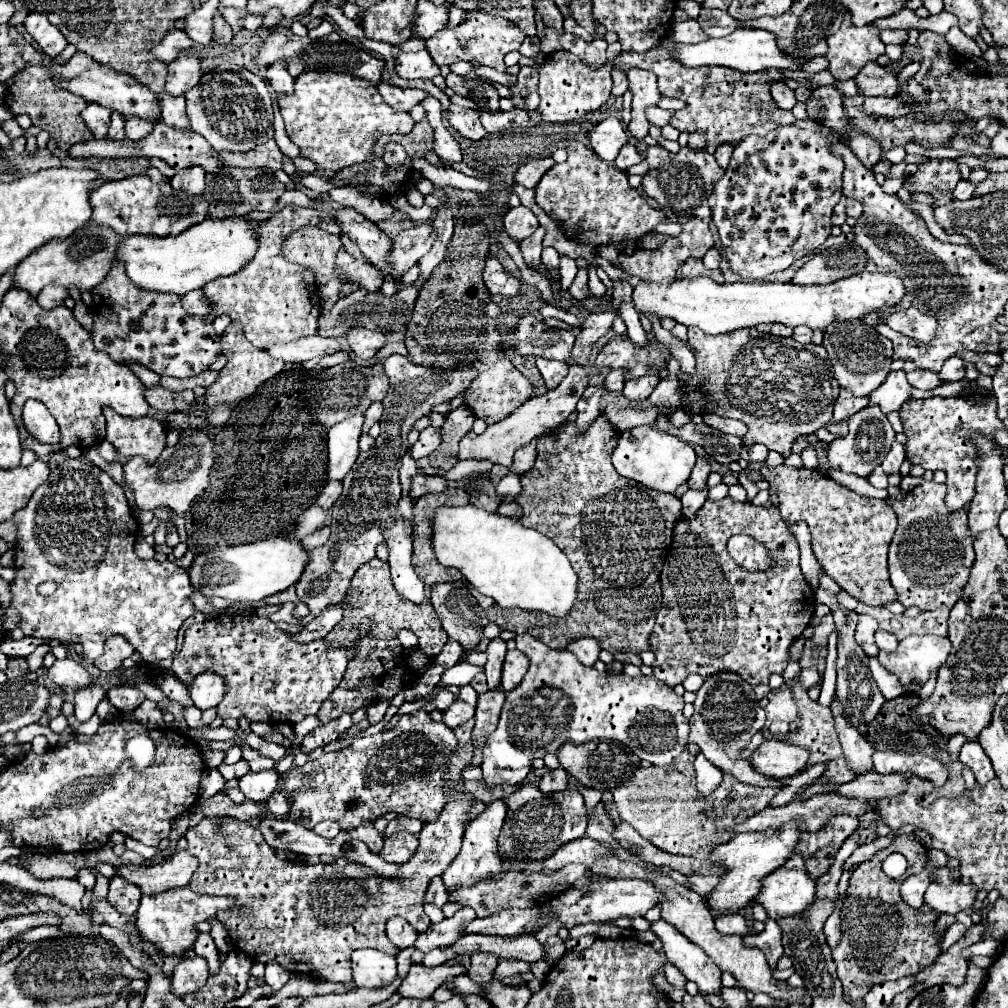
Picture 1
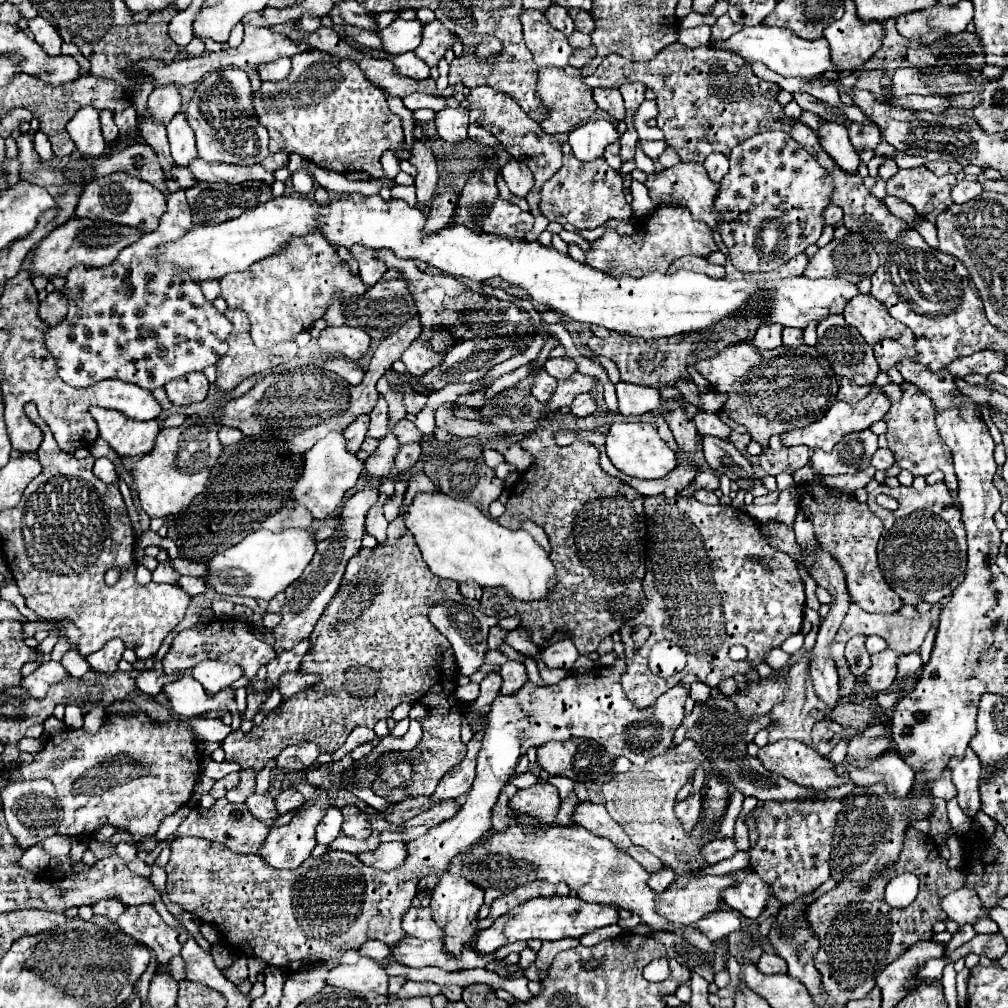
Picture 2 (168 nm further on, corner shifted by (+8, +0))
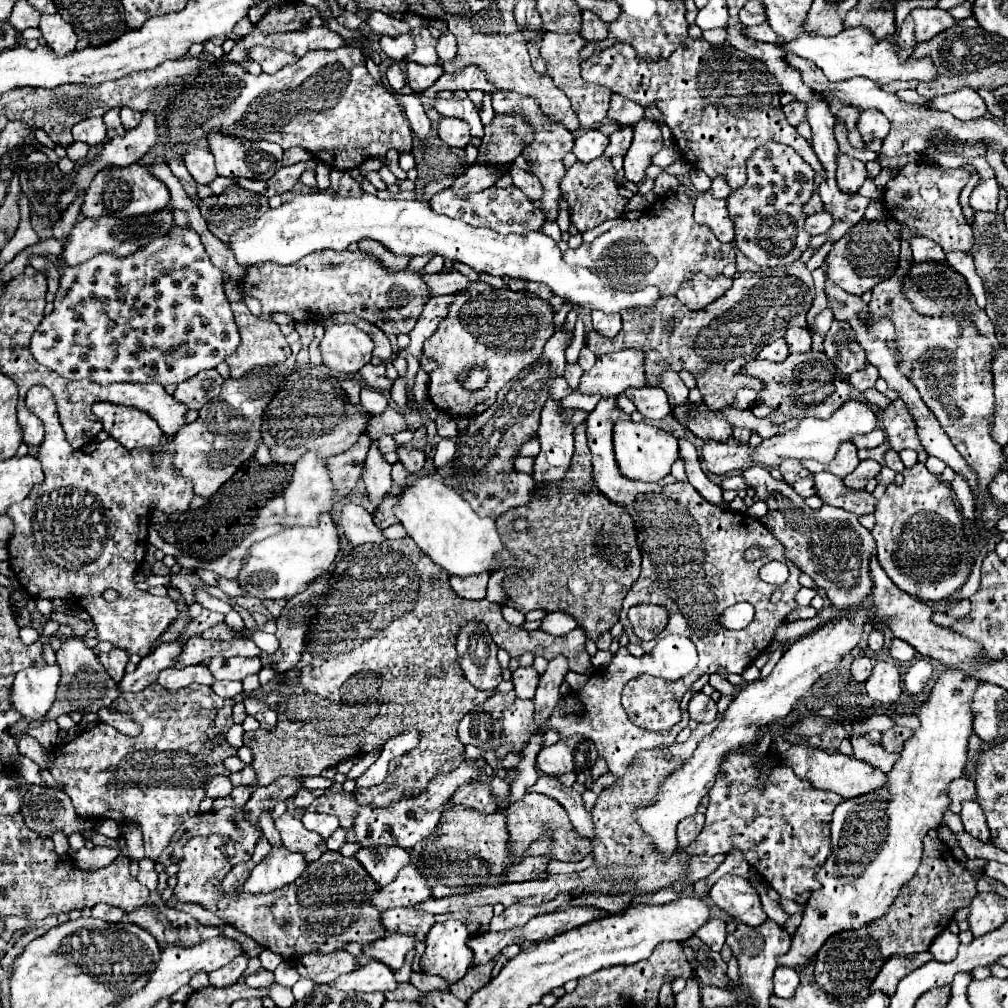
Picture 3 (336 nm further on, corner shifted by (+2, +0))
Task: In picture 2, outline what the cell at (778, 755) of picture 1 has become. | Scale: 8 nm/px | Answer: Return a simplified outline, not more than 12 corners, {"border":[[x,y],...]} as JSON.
{"border":[[798,740],[760,748],[766,770],[814,790],[840,788],[826,756]]}

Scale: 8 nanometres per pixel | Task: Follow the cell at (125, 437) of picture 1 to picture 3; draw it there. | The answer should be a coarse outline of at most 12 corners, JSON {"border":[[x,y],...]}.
{"border":[[96,402],[92,412],[124,448],[158,446],[164,432],[142,410]]}

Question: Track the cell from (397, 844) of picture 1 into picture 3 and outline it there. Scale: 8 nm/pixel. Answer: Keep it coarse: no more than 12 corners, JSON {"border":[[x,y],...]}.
{"border":[[360,848],[356,860],[380,886],[396,878],[410,852]]}

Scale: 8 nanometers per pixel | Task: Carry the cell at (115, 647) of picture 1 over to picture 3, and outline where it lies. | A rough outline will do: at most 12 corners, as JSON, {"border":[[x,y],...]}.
{"border":[[112,648],[98,660],[118,682],[124,676],[128,652]]}

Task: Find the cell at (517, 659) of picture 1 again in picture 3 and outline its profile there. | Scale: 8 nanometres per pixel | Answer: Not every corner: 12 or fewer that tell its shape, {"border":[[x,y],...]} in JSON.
{"border":[[528,666],[512,672],[518,698],[532,698],[540,674]]}

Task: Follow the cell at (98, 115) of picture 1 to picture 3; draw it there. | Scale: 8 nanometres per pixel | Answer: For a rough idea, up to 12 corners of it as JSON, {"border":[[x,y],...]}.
{"border":[[100,116],[74,124],[74,140],[98,146],[106,140]]}

